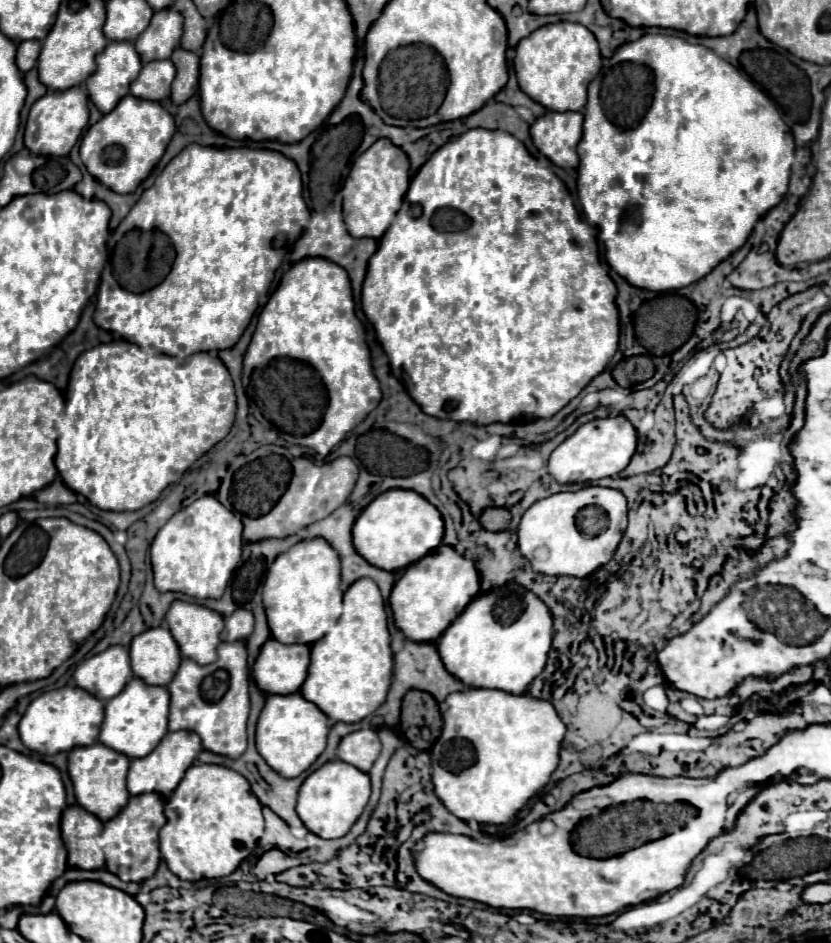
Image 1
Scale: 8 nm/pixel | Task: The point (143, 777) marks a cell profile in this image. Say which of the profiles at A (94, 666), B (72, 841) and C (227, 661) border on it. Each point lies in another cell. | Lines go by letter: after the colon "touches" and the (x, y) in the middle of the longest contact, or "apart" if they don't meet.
A: apart
B: apart
C: touches (193, 732)

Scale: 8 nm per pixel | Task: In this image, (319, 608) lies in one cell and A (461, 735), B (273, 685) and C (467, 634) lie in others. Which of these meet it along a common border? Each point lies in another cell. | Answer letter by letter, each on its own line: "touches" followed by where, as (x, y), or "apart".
A: apart
B: touches (290, 642)
C: apart

